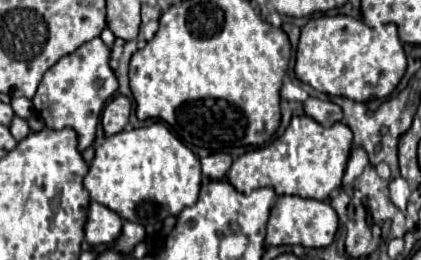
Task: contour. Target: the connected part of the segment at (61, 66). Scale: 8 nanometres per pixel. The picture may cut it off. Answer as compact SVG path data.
M93 38L77 48L73 54L63 56L55 66L51 66L33 96L35 114L41 116L49 128L49 122L65 122L77 132L79 152L89 148L95 140L95 130L99 124L99 116L103 104L117 90L117 78L109 66L109 46L101 42L101 38Z

